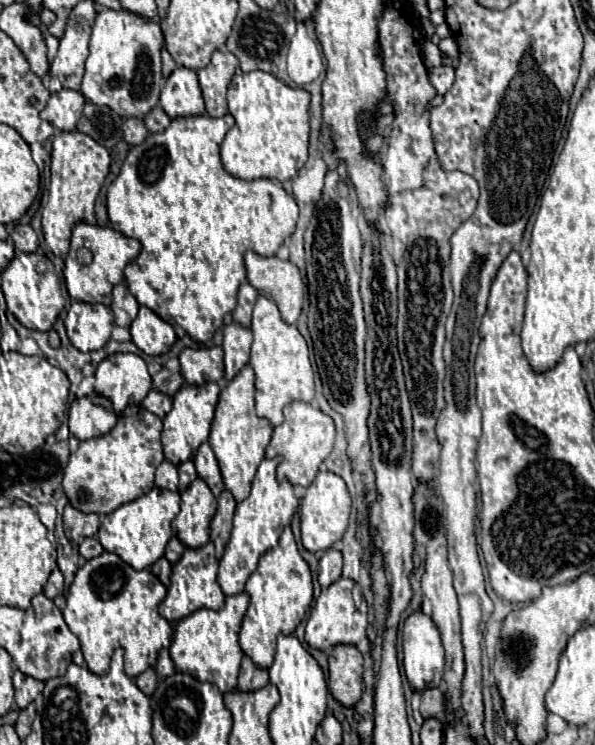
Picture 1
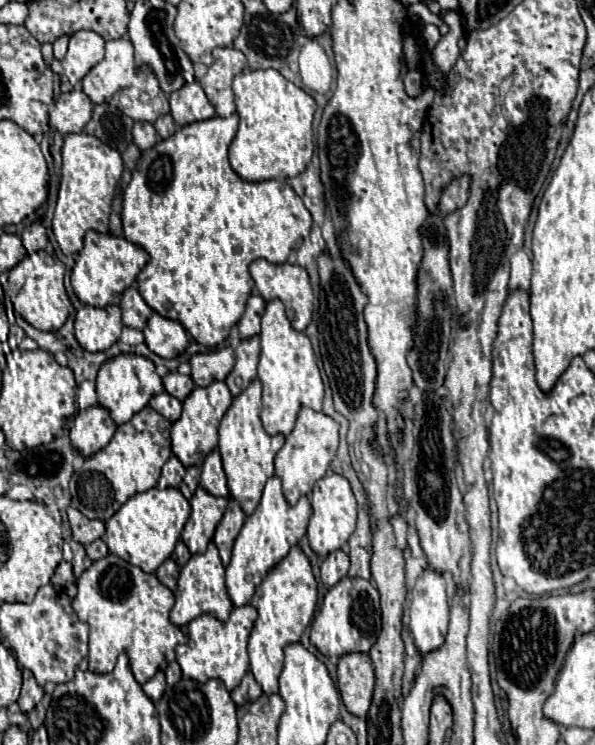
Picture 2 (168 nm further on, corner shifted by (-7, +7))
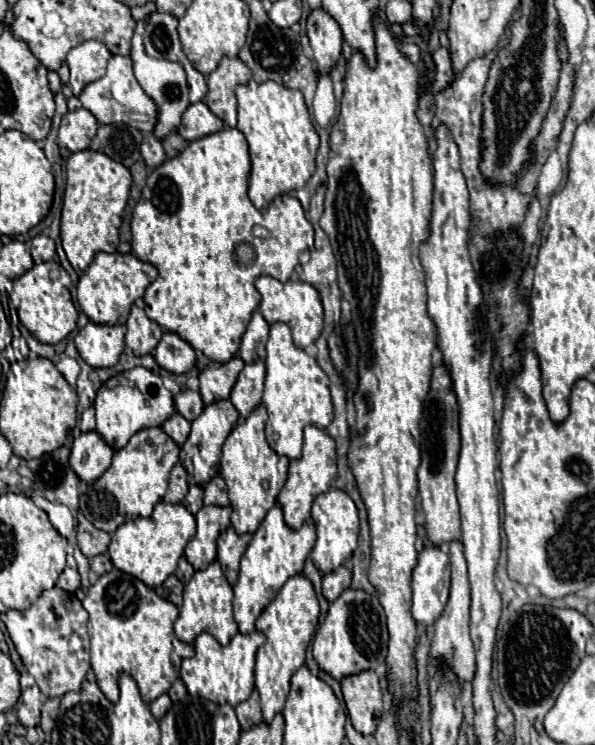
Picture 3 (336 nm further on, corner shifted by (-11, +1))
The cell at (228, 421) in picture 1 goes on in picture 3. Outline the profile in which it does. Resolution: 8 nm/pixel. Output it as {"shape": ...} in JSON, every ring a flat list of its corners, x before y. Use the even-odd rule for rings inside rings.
{"shape":[[262,404,256,406,248,418,244,418,232,428,222,448,220,474,228,486,228,498,232,506,232,526,240,534,254,532,258,528,258,524,264,520,266,512,272,508,280,488,286,482,288,458,276,454,268,446,266,436,264,436,266,418,268,418,266,408]]}

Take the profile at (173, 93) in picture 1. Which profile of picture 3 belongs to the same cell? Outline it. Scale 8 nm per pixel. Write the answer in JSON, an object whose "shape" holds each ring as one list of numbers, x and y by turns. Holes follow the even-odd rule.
{"shape":[[196,102,186,108,182,122,178,126,178,134,184,140,192,142,192,140,208,136,212,132,218,132,222,128,224,128,224,122,216,114,212,114,204,102]]}

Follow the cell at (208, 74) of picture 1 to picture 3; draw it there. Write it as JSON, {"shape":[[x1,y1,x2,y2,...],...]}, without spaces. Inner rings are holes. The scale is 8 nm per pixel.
{"shape":[[224,56,218,68,206,80,208,84,206,104,230,128,236,126,236,112,238,112,236,86,246,84,250,78,252,78,252,72,240,58]]}

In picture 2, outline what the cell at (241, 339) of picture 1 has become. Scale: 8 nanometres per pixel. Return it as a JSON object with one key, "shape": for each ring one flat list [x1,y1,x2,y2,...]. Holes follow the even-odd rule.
{"shape":[[254,336,250,340,242,340,236,348,236,366,224,380,230,388,232,396,242,394,248,384,257,378,258,358,260,358,260,338]]}

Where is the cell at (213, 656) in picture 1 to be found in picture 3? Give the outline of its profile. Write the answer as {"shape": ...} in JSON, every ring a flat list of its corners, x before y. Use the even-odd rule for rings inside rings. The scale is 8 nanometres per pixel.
{"shape":[[254,630,250,634,238,632,226,646,222,646,212,634,202,632,194,642,196,654,192,658,182,660,180,678,184,680,190,694,208,698,212,702,228,702,230,706,236,706,244,702,254,690,254,658,256,650,262,644,264,644,264,634,260,630]]}

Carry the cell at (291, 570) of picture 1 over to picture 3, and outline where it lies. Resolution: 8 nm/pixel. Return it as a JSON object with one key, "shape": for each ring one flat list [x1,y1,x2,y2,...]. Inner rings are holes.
{"shape":[[300,572,286,580,278,596,262,610,260,618,256,620,256,628,262,630,266,636,266,642,258,648,256,654,256,690,260,692,264,722,270,722,276,712,282,712,290,690,290,676,304,664,306,648,316,632,318,614,320,606,314,586]]}

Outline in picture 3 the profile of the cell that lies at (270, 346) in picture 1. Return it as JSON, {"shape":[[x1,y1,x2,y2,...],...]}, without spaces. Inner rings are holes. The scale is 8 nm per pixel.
{"shape":[[284,322,270,326,266,344,266,388,262,404,268,410,266,438,274,452,288,458,298,458,302,450,302,430,308,424,326,428,332,422,332,400,328,390,328,376,318,366,316,358,292,342,290,328]]}

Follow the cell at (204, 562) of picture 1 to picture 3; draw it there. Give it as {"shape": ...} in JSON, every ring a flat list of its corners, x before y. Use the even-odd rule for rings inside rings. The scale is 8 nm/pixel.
{"shape":[[214,560,204,570,198,570,184,586,184,604,174,624,174,632,186,644,192,644,200,632,210,632,220,644,228,644,230,638,238,632,238,624,232,616,232,586,222,574,218,560]]}

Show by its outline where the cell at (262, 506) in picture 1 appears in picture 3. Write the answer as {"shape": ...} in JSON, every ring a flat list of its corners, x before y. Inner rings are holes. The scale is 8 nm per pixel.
{"shape":[[274,504,268,510,266,518,254,532,254,536,242,556,240,574,234,584,234,620,238,622,240,632,244,632,244,634,252,632,256,618,270,604,270,600,274,600,274,596,284,586,284,582,290,576,302,572,304,560,308,558,308,554,314,546,314,540,316,540,316,524,312,520,304,522,298,530,294,530,284,522,280,504]]}

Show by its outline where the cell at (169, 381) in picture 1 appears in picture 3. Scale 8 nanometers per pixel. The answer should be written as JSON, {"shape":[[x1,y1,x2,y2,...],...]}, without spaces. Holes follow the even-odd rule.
{"shape":[[180,390,178,394,174,394,174,406,186,420,194,420,196,416,200,416,204,402,196,390]]}

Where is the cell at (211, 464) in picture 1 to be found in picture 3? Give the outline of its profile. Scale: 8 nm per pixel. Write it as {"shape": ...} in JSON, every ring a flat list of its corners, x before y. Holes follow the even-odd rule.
{"shape":[[216,474,204,488,204,504,214,506,228,506,228,494,226,494,226,482,220,474]]}

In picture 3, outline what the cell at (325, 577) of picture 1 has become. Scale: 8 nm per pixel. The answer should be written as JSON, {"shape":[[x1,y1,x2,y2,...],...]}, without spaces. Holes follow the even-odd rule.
{"shape":[[340,566,340,568,324,574,324,578,322,578,322,594,326,596,328,602,332,602,350,586,350,580,352,580,352,572,346,566]]}

